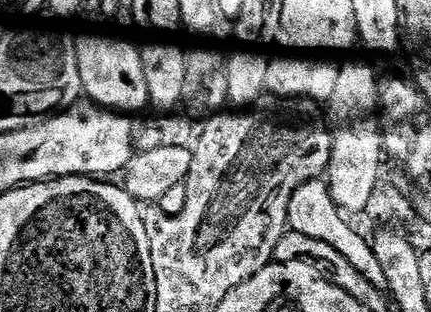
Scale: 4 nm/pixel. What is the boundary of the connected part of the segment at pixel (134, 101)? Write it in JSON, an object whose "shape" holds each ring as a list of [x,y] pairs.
{"shape":[[[84,35],[75,40],[79,76],[82,77],[83,94],[97,106],[128,115],[147,108],[149,86],[140,57],[141,48],[131,47],[124,39],[112,35]]]}

